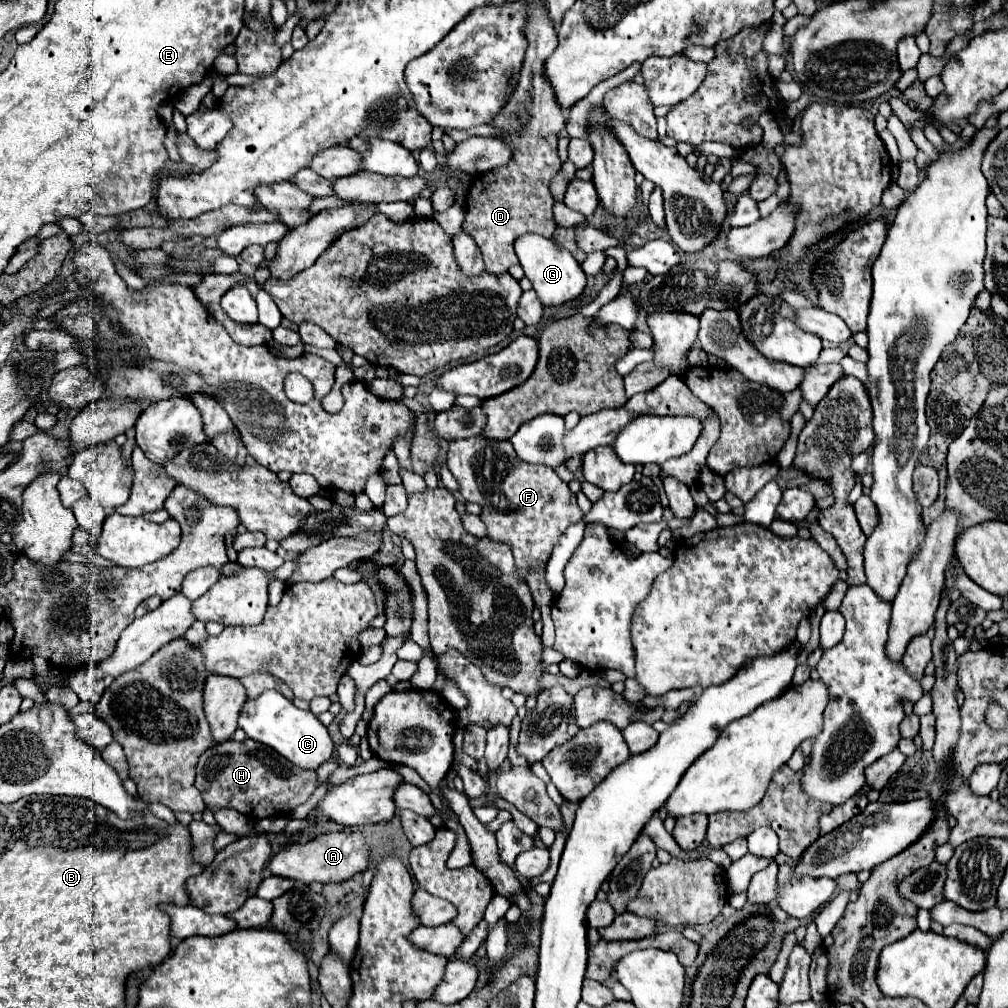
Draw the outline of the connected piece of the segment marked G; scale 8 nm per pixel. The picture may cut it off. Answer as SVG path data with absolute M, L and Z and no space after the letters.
M522 235L516 241L516 255L544 307L556 307L556 305L568 303L576 299L586 287L586 275L580 263L572 257L568 249L560 247L554 239L546 239L542 235Z

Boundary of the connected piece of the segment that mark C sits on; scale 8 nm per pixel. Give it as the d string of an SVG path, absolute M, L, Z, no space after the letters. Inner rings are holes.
M276 689L264 691L258 699L248 699L240 713L238 725L250 739L272 747L276 753L280 753L300 769L316 771L324 761L332 757L334 751L334 743L328 735L328 729L314 717L314 713L294 707L292 701L282 697L282 693Z

